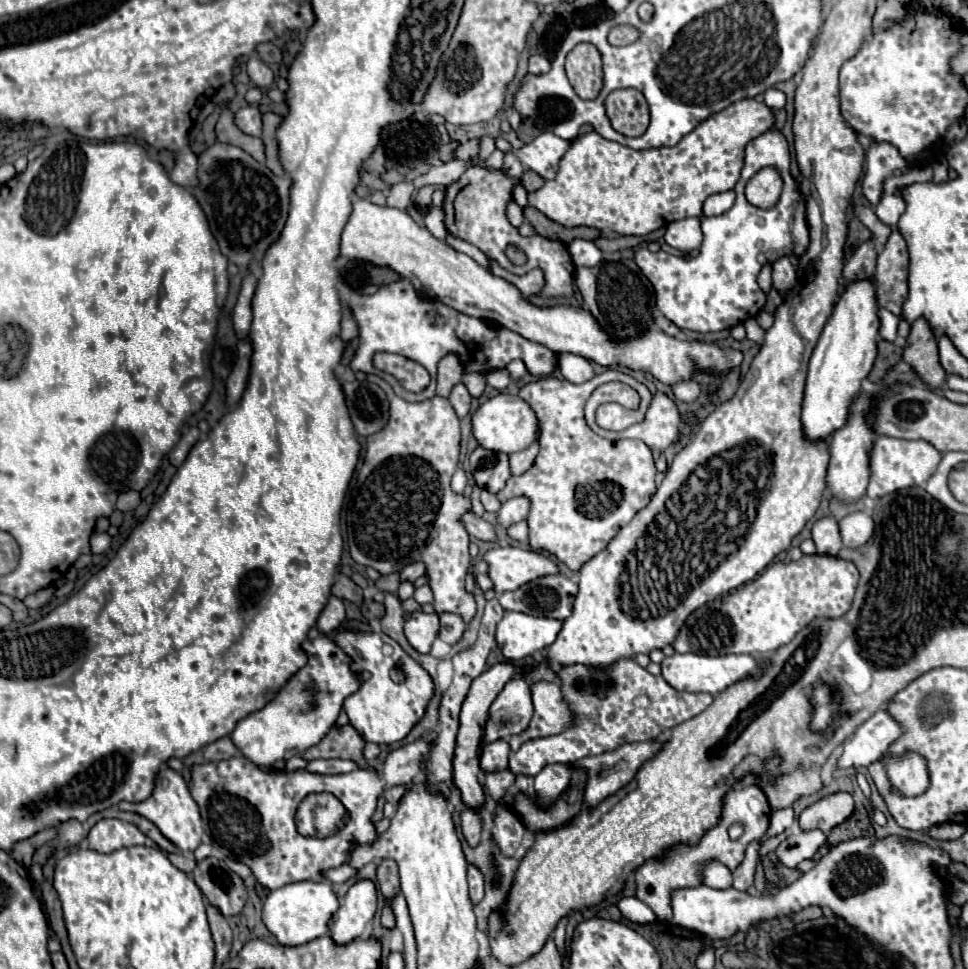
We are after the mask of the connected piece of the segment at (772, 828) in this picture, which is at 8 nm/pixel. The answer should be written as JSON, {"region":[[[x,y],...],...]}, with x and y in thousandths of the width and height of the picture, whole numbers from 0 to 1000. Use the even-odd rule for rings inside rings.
{"region":[[[817,832],[813,834],[805,834],[796,840],[796,850],[794,850],[794,857],[792,857],[792,863],[799,863],[799,861],[807,861],[811,854],[815,854],[819,850],[819,844],[821,844],[821,838]]]}

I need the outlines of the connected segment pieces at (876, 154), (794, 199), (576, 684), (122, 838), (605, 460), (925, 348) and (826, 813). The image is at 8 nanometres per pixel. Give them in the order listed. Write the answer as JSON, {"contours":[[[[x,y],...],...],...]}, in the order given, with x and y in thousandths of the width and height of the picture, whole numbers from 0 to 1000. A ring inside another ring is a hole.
{"contours":[[[[900,147],[896,155],[896,175],[892,184],[892,200],[900,211],[906,211],[912,196],[910,188],[920,180],[933,180],[941,175],[941,171],[929,161],[927,153],[920,149],[904,149]]],[[[792,134],[772,147],[770,173],[759,192],[761,206],[749,221],[724,225],[726,252],[722,256],[722,264],[708,268],[685,258],[675,262],[668,256],[660,256],[656,260],[658,275],[677,299],[677,318],[697,336],[716,343],[743,343],[755,341],[759,334],[768,334],[770,330],[782,326],[782,322],[790,316],[790,301],[782,293],[786,275],[817,260],[832,260],[836,248],[830,200],[817,184],[813,153],[813,144],[805,134]],[[786,173],[801,173],[809,184],[807,204],[794,217],[774,211],[768,200],[770,188]]],[[[639,681],[639,685],[629,691],[613,691],[594,685],[580,689],[575,698],[596,747],[575,760],[546,764],[534,776],[530,776],[524,795],[528,795],[532,801],[551,803],[565,788],[592,788],[598,782],[627,776],[646,766],[675,764],[706,743],[720,739],[737,724],[735,716],[712,716],[693,710],[683,698],[670,696],[656,681]]],[[[106,844],[102,846],[90,863],[90,871],[94,877],[98,879],[119,879],[123,875],[129,873],[142,873],[142,871],[150,871],[150,861],[123,844]]],[[[625,382],[602,396],[561,390],[536,402],[536,409],[549,417],[559,433],[557,469],[549,485],[544,485],[540,491],[529,491],[522,501],[524,503],[513,510],[518,519],[532,512],[542,512],[546,516],[546,563],[551,568],[569,570],[590,588],[598,588],[606,578],[627,566],[629,557],[639,549],[639,545],[652,539],[677,510],[679,485],[673,464],[662,454],[633,456],[621,452],[604,438],[602,417],[617,398],[627,394],[646,394],[660,405],[666,417],[673,415],[673,405],[668,398],[639,382]]],[[[949,328],[941,336],[933,372],[947,384],[947,388],[962,400],[970,400],[976,394],[976,384],[970,376],[968,349],[956,328]]],[[[865,817],[854,824],[848,824],[840,832],[832,834],[825,842],[827,857],[850,857],[856,859],[861,852],[869,850],[881,838],[881,824],[875,817]]]]}

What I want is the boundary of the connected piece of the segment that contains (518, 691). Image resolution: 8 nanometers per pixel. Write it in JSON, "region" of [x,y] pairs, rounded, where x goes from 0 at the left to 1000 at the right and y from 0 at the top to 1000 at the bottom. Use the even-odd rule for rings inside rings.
{"region":[[[528,700],[505,731],[499,760],[501,766],[509,766],[515,762],[526,764],[526,760],[536,757],[544,751],[549,739],[549,708],[542,700]]]}

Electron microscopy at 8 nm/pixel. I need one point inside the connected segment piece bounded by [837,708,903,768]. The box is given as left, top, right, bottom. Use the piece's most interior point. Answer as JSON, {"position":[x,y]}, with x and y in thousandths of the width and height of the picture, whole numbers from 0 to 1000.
{"position":[893,771]}

